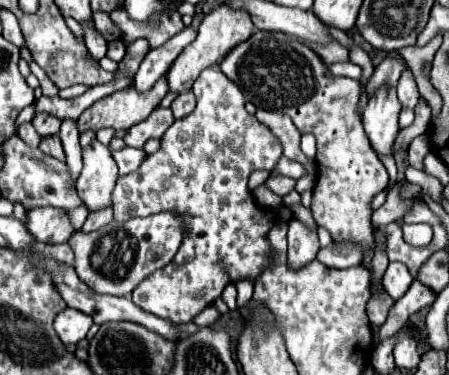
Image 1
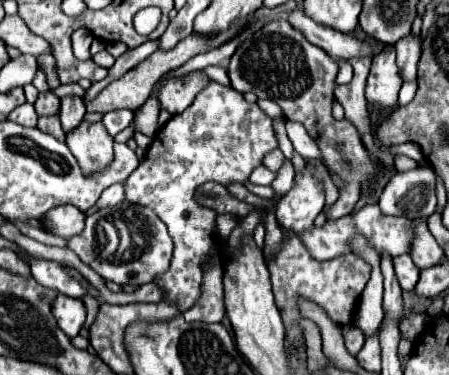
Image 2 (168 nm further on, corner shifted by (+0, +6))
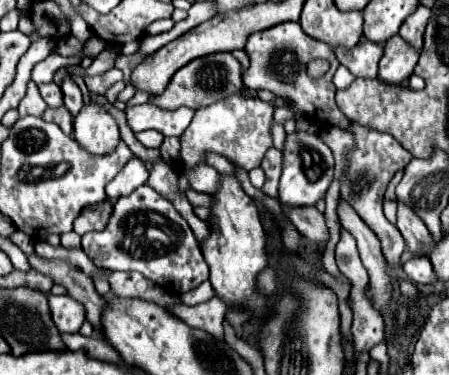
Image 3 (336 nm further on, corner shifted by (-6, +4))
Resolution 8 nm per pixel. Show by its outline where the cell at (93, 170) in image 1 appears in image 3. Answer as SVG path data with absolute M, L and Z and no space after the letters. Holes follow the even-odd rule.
M92 102L74 118L74 138L94 156L112 154L120 142L116 120L102 106Z

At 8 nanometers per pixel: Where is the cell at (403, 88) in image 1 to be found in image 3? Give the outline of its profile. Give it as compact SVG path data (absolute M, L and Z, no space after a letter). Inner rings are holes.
M420 6L416 8L416 14L412 14L412 18L408 18L408 22L404 22L404 26L400 28L400 36L416 50L422 48L424 28L428 24L428 18L430 18L430 8Z

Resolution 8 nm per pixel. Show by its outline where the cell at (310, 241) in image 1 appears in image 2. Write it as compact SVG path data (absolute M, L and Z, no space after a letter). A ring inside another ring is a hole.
M306 164L302 172L296 172L294 186L278 200L276 220L292 232L312 228L316 214L324 208L324 188L314 180L314 166Z

